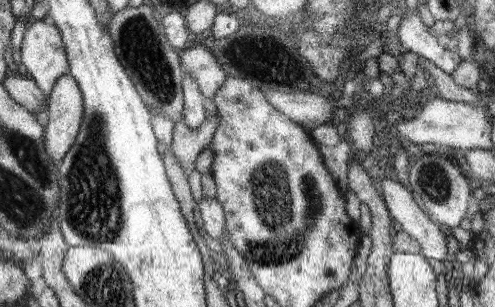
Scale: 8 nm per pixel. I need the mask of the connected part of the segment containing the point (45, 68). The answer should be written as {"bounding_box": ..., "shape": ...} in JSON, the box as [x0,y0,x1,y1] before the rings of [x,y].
{"bounding_box":[20,20,68,99],"shape":[[[31,20],[21,43],[20,62],[46,99],[54,80],[68,74],[60,30],[49,20]]]}

